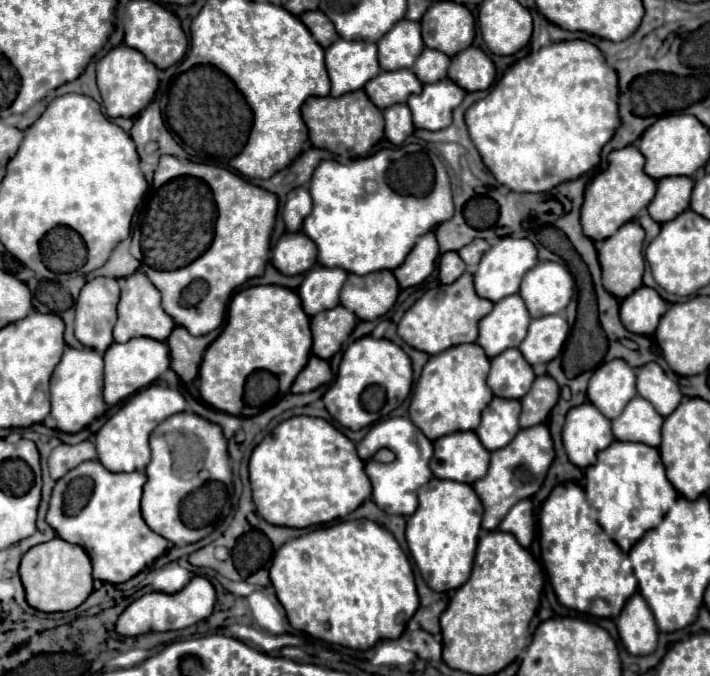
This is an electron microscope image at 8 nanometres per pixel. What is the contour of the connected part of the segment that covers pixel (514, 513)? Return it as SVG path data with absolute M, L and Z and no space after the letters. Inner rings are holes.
M521 500L509 510L505 520L499 524L499 530L517 536L517 542L525 548L531 544L533 532L535 532L535 522L533 522L533 510L531 508L533 508L531 500Z

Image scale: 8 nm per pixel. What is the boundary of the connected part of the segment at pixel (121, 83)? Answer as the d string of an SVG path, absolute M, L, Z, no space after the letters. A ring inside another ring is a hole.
M125 44L109 50L99 62L97 62L97 86L101 90L101 98L105 104L105 110L111 118L127 116L135 118L155 96L155 90L159 86L157 66L149 62L141 52L135 48L129 48Z

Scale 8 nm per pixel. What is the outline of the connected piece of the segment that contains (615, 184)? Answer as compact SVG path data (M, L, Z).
M627 146L623 150L613 150L609 154L609 166L599 172L585 190L585 202L581 208L581 226L585 236L591 240L605 240L617 232L617 228L637 216L641 208L645 208L657 190L657 182L643 172L645 156L635 146Z

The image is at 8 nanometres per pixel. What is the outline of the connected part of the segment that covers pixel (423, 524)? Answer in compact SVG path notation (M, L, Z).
M431 478L419 492L419 508L407 518L407 546L423 580L437 592L449 592L469 580L483 506L465 482Z

